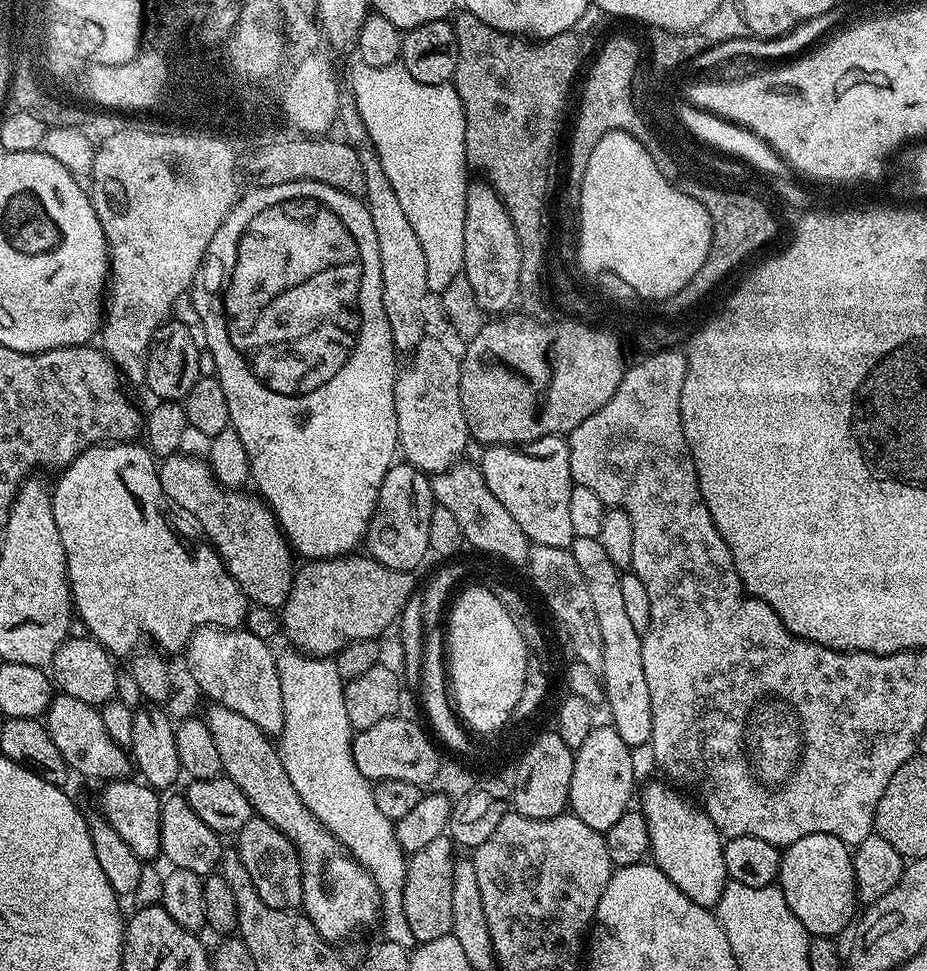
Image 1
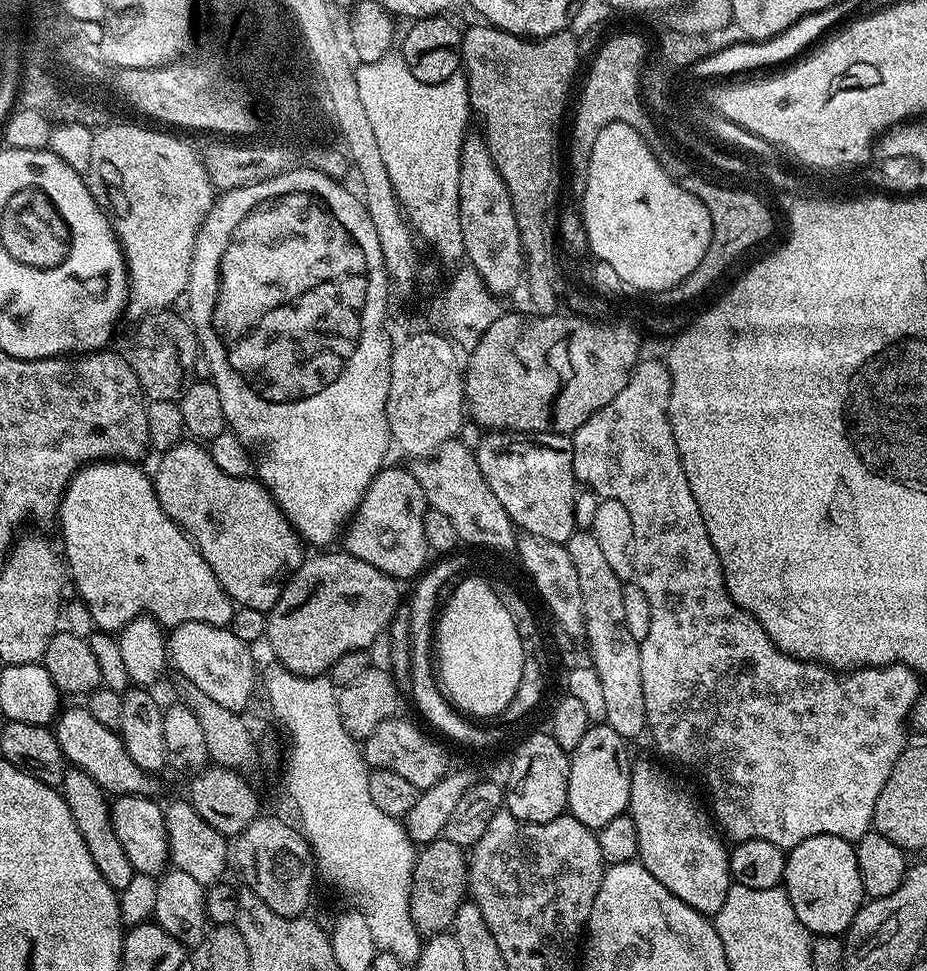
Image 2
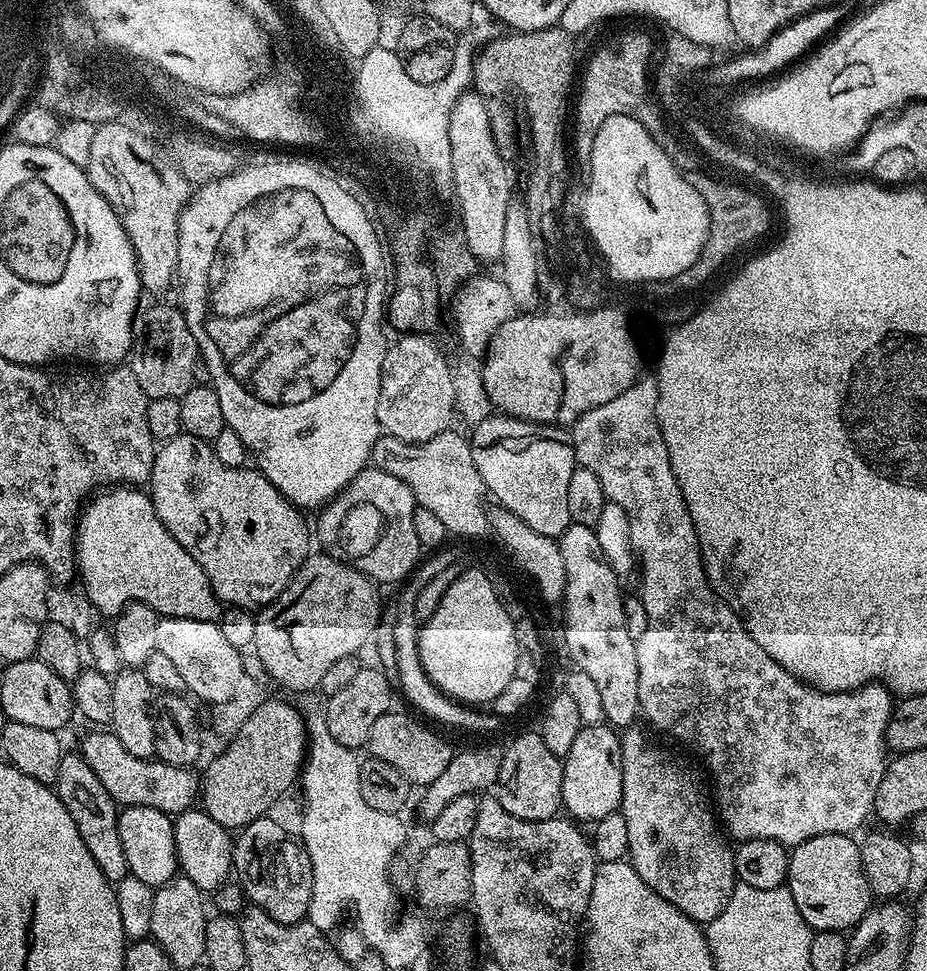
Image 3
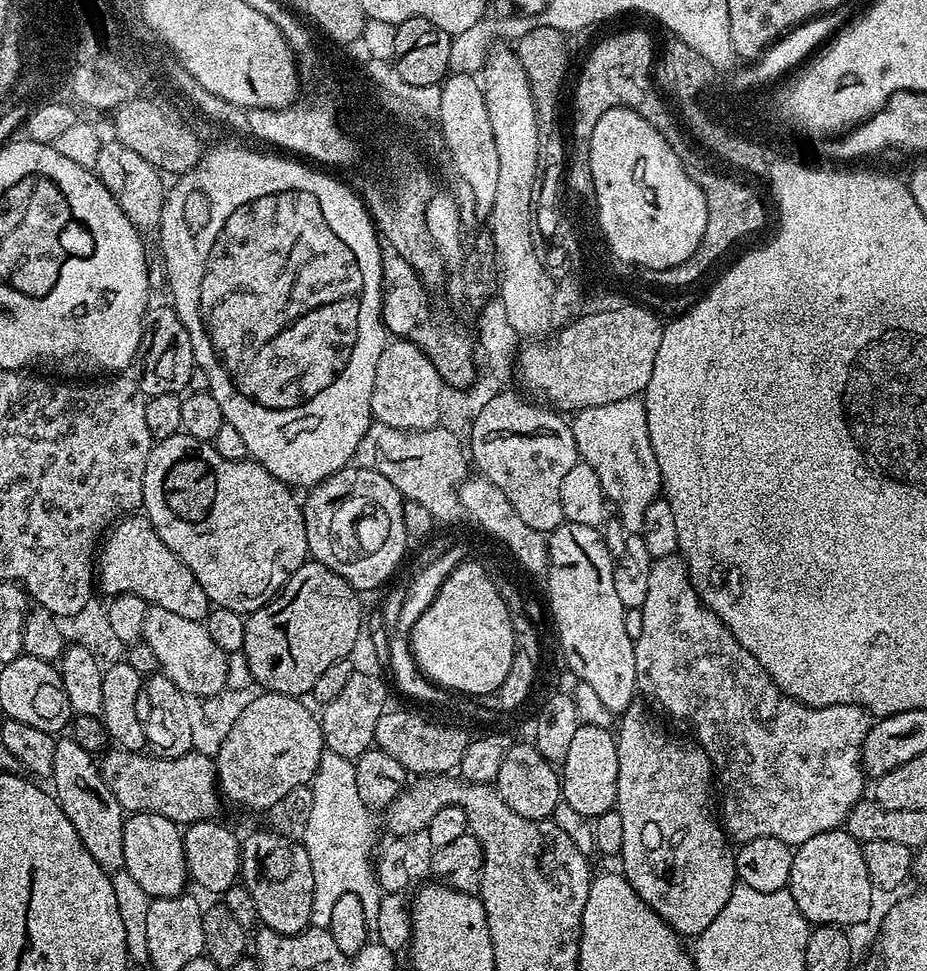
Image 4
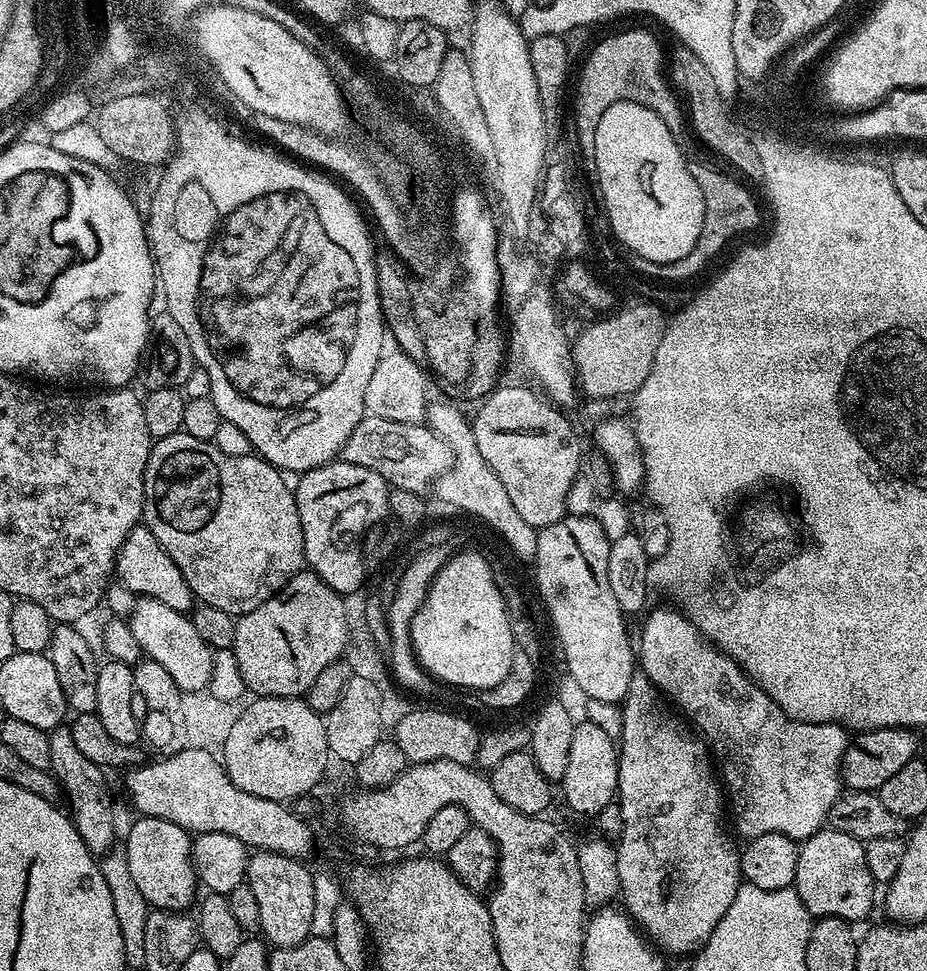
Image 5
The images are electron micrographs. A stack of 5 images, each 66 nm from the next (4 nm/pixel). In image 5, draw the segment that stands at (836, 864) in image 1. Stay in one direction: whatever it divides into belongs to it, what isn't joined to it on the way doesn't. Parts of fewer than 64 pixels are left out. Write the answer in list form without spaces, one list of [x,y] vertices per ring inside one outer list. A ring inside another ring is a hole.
[[[831,826],[815,832],[810,839],[799,845],[794,887],[809,916],[833,916],[839,920],[857,922],[871,914],[872,903],[878,900],[878,885],[870,874],[870,866],[866,866],[864,846],[865,841]]]

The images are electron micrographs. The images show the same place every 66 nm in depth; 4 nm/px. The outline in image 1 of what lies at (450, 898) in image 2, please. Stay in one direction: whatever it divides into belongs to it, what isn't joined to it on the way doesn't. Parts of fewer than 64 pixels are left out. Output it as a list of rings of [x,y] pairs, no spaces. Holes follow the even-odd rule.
[[[447,835],[434,838],[422,850],[407,857],[408,869],[402,890],[402,910],[410,930],[414,930],[417,945],[434,942],[434,938],[449,935],[452,930],[452,904],[454,899],[454,845]]]

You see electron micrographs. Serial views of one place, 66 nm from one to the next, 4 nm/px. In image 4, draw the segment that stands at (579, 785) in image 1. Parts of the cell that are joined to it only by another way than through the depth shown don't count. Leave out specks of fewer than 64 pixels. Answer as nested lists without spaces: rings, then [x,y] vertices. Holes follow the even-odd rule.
[[[580,724],[574,730],[570,751],[562,765],[562,800],[580,816],[594,818],[616,807],[616,783],[618,782],[618,750],[616,737],[602,726]]]

